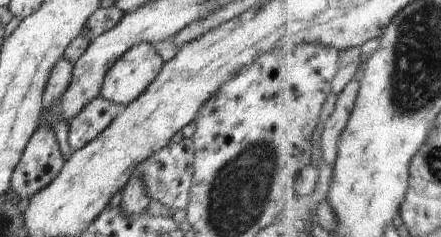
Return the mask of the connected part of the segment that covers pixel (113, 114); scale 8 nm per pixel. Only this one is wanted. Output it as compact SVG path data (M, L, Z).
M100 96L94 98L83 111L69 122L69 146L72 151L85 147L109 128L123 107L110 103Z

